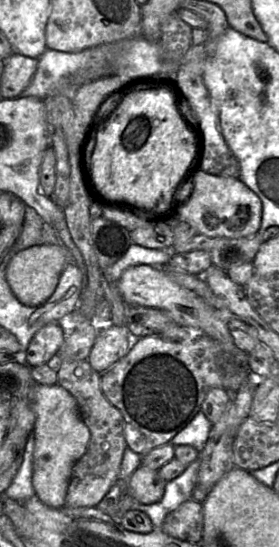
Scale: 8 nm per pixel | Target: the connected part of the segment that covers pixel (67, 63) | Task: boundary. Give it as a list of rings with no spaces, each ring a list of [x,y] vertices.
[[[47,49],[38,59],[37,71],[20,97],[45,100],[58,96],[61,93],[62,80],[84,68],[90,59],[91,49],[78,53]]]

